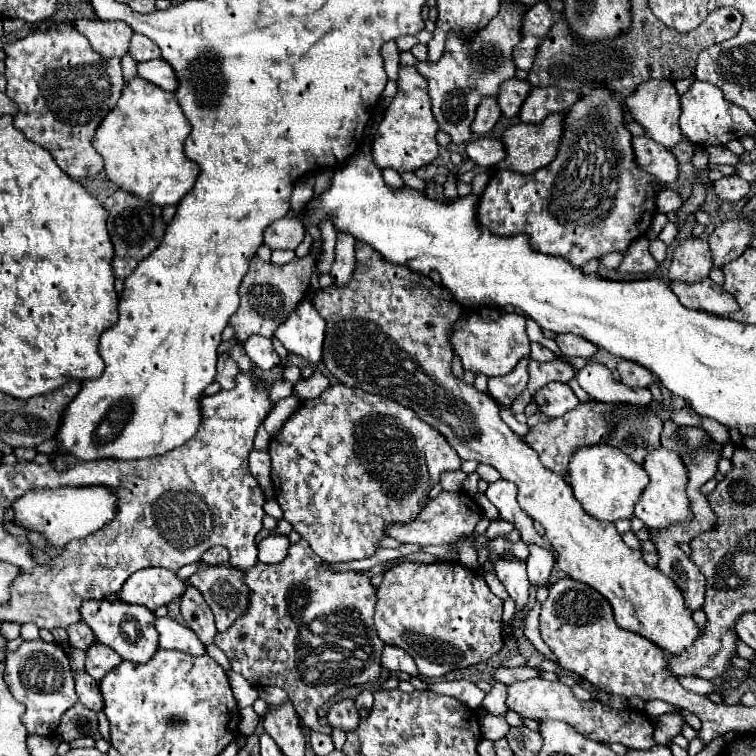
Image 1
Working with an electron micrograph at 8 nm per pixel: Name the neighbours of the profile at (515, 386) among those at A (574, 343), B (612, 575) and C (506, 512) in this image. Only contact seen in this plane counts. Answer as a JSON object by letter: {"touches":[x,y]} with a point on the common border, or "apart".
{"A":"apart","B":{"touches":[493,398]},"C":"apart"}

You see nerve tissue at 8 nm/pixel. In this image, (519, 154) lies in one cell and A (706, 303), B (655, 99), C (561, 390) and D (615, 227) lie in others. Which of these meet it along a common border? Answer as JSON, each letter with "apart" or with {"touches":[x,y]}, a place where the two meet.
{"A":"apart","B":"apart","C":"apart","D":{"touches":[548,163]}}

